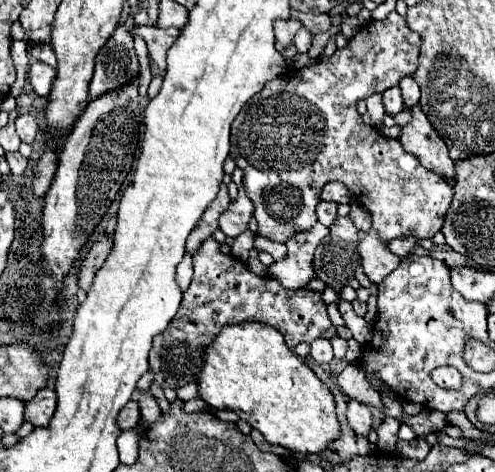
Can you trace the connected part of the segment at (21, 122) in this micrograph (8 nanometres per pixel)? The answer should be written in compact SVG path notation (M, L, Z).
M20 115L16 119L16 131L18 131L18 135L24 143L32 145L34 139L36 139L36 133L38 133L38 125L36 125L32 115Z

